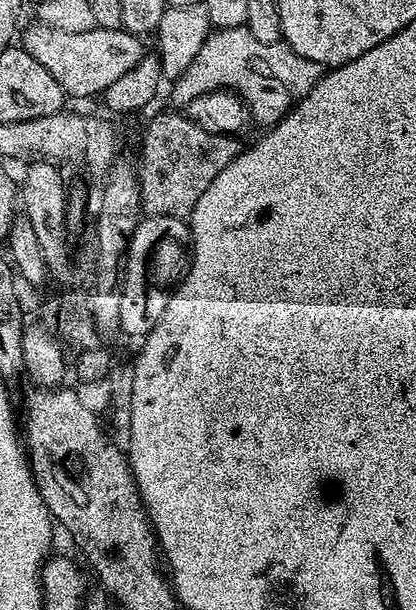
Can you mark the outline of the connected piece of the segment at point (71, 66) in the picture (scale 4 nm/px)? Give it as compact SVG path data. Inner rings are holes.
M32 23L24 33L22 48L50 75L54 75L54 83L62 87L69 98L96 97L99 98L117 80L126 75L146 55L146 49L139 36L129 33L127 29L98 29L81 31L79 35L70 35L70 31L54 31L54 27Z

